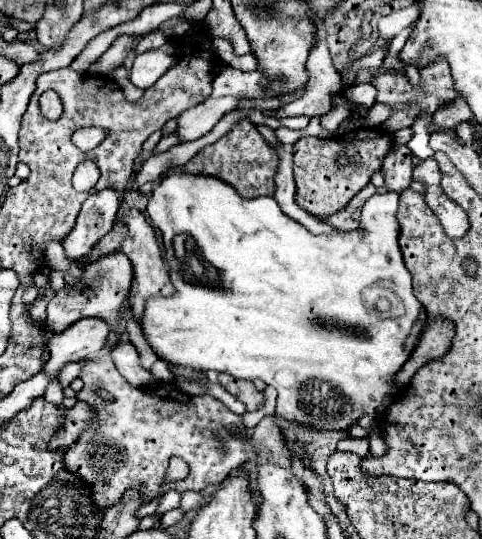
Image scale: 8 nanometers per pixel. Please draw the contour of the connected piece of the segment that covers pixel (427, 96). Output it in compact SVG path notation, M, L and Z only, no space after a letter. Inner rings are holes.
M437 58L437 62L419 68L419 76L421 82L419 86L409 84L405 74L399 72L383 72L383 74L375 74L375 88L377 88L377 102L387 104L391 108L391 116L381 124L381 128L387 130L401 130L401 128L409 128L413 124L413 120L421 114L435 114L443 104L449 104L457 98L457 90L453 90L451 84L451 70L449 70L449 62L445 62L445 58Z

